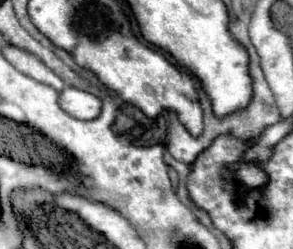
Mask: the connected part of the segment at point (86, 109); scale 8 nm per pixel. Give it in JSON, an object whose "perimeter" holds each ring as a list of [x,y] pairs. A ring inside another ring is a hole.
{"perimeter":[[[70,85],[60,91],[60,107],[76,119],[94,119],[102,109],[100,101],[94,95]]]}

